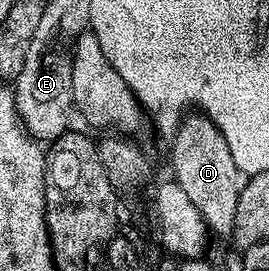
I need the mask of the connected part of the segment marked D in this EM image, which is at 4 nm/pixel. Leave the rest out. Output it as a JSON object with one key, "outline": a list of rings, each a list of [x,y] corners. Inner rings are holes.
{"outline":[[[203,114],[192,115],[181,120],[180,129],[171,137],[171,175],[176,184],[182,186],[186,198],[194,202],[194,206],[208,223],[209,229],[213,233],[228,234],[231,233],[234,210],[238,206],[242,173],[234,166],[230,146],[226,146],[226,138],[222,138],[222,130],[218,130],[216,123]]]}

